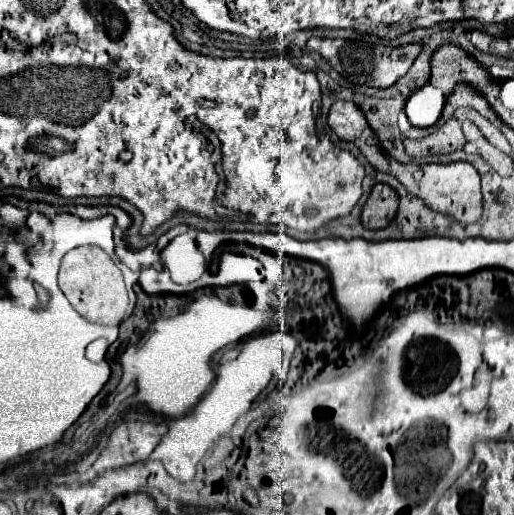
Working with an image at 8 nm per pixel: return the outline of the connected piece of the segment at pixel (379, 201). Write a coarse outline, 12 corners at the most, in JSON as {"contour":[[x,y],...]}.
{"contour":[[378,183],[362,211],[368,229],[396,217],[398,193]]}

